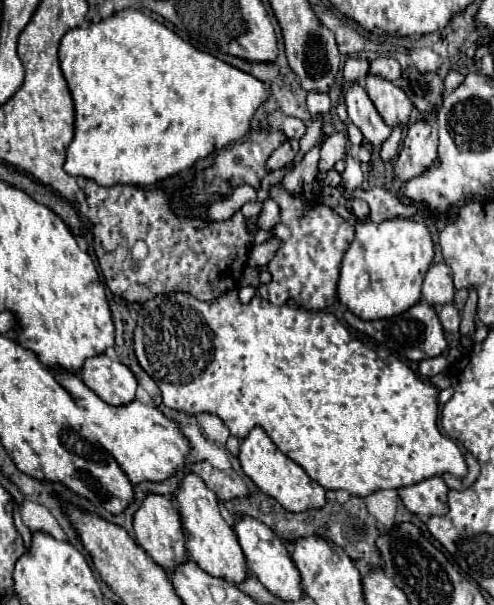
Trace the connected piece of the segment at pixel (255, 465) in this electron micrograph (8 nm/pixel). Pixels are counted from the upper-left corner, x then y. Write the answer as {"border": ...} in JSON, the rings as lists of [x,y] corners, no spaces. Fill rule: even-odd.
{"border":[[[253,428],[249,436],[241,442],[241,452],[239,452],[239,462],[243,472],[257,484],[261,492],[267,496],[275,498],[285,510],[289,512],[305,512],[305,510],[319,510],[325,506],[325,488],[321,488],[313,478],[307,476],[307,472],[289,460],[275,444],[273,440],[261,430]]]}

